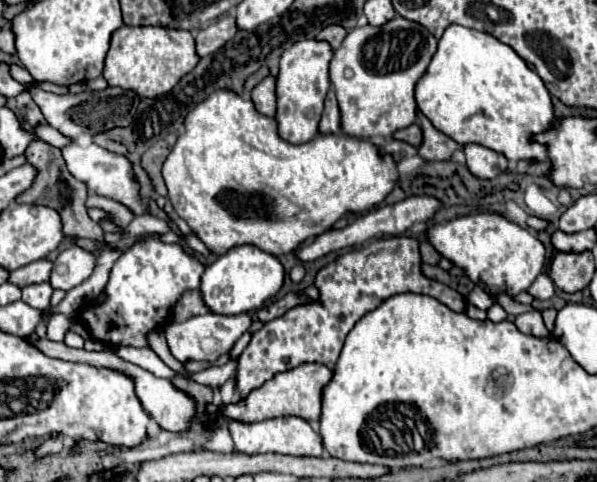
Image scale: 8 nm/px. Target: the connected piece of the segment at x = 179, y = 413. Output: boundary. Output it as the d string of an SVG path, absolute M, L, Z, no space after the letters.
M40 338L34 346L38 346L46 356L52 356L52 358L62 358L62 360L68 360L68 362L84 362L84 364L90 364L90 366L96 366L96 368L110 368L110 370L116 370L128 378L134 380L134 386L136 386L136 396L142 404L142 408L146 410L148 416L152 416L156 420L156 424L168 432L188 432L190 426L192 426L192 420L196 418L196 400L176 388L170 380L166 378L158 378L154 376L152 372L136 366L136 364L130 364L126 360L122 360L120 356L112 354L112 352L88 352L88 350L78 350L78 348L70 348L66 346L64 342L50 342L46 338Z

